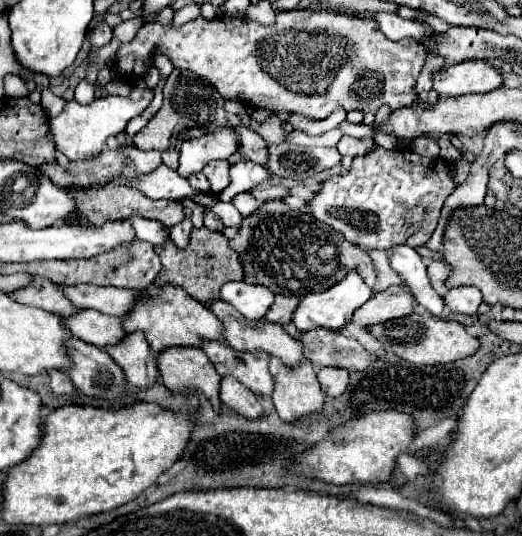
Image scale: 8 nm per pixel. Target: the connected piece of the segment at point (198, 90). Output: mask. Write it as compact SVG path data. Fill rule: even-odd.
M173 70L171 76L167 78L165 86L163 86L163 106L161 110L149 120L149 124L135 134L133 144L139 150L167 150L171 146L175 146L177 142L177 134L183 128L191 128L201 126L205 132L213 132L221 126L227 126L227 118L225 118L225 110L223 110L223 102L225 98L201 76L195 76L193 72L185 72L185 70Z

